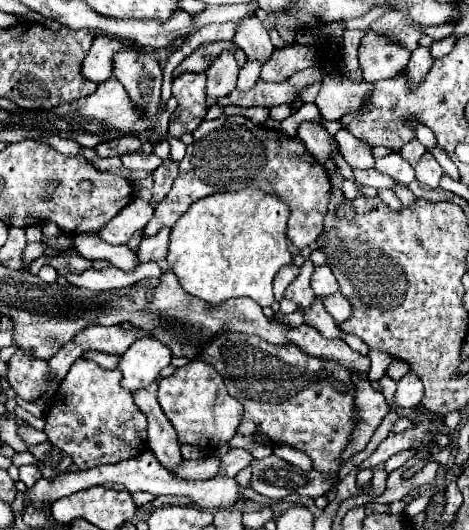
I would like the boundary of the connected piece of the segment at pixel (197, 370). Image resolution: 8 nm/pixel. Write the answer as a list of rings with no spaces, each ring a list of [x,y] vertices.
[[[202,360],[188,362],[172,376],[162,378],[158,382],[158,402],[178,434],[178,444],[200,448],[218,448],[228,444],[236,436],[242,418],[240,402],[228,394],[222,376]]]

